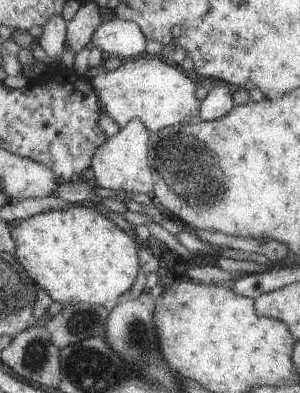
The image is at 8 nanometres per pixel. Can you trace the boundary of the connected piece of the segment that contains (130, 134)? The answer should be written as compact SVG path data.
M133 119L126 123L115 135L108 138L104 146L97 149L92 167L95 183L114 191L144 193L150 196L153 175L150 175L148 169L148 142L148 128L141 120Z

